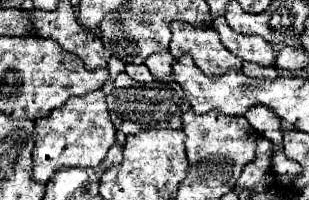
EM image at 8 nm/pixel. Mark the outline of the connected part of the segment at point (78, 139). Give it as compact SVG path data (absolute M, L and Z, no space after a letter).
M102 91L70 97L64 103L64 107L58 107L50 115L36 119L34 151L32 151L34 179L38 183L46 183L56 171L64 167L96 167L116 141L114 135L116 129L110 121L106 95Z

